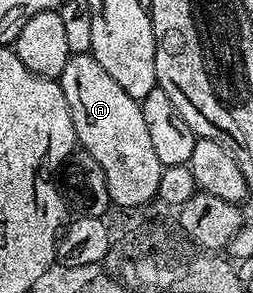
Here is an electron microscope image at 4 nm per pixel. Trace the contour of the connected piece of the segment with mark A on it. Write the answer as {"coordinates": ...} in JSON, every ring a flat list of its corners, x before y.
{"coordinates":[[88,54,86,56,71,56,65,62,65,70,58,78,61,90,65,94,65,102,69,102,69,114,73,118,75,139,81,145,82,151,97,158,97,166,105,170,105,182,109,186,109,198,112,205,119,208,139,208,158,197,158,183,164,169,162,162,153,151,153,141,149,139,149,129,145,126,145,114,140,101,129,98,117,81,102,68,101,62]]}

